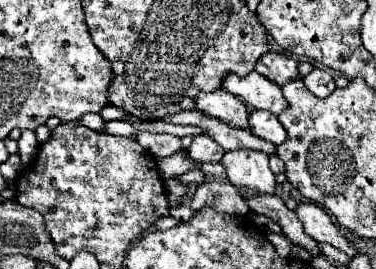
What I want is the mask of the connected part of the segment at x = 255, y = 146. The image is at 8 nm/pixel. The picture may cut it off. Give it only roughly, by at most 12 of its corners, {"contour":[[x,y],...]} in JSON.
{"contour":[[201,110],[165,118],[173,124],[195,124],[225,150],[265,152],[273,156],[271,142],[247,130],[231,130]]}

